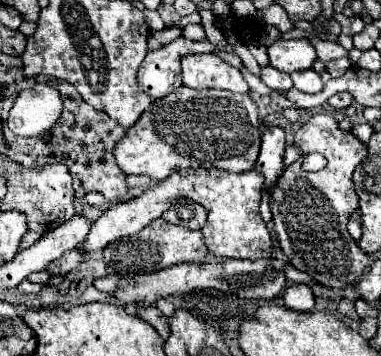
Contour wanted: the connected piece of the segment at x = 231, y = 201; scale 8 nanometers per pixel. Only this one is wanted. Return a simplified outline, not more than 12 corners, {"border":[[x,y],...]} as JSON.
{"border":[[179,170],[141,196],[111,204],[85,254],[137,234],[177,198],[209,214],[211,254],[271,256],[259,216],[263,176]]}

